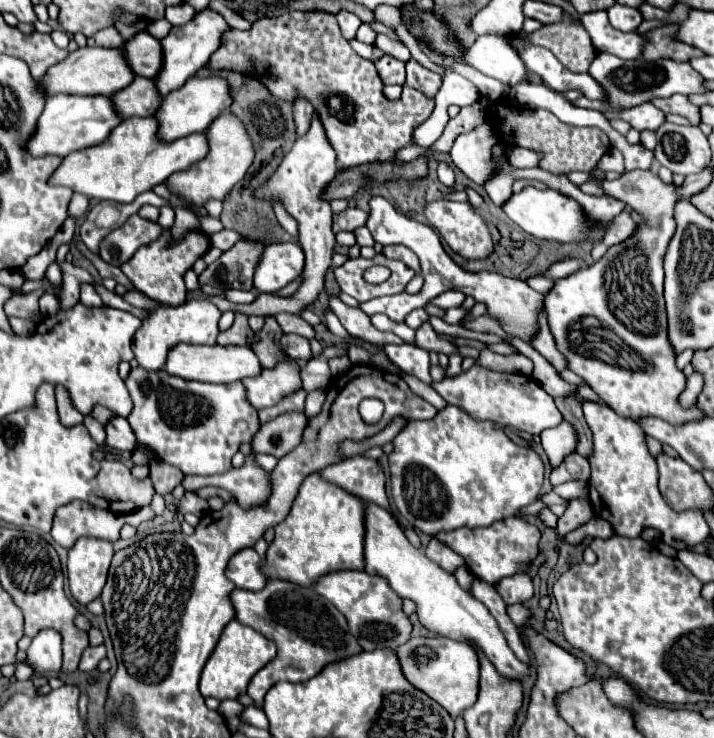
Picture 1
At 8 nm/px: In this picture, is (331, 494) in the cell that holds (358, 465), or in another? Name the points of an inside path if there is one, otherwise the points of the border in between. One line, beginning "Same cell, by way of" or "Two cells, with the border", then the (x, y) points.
Two cells, with the border (320, 472), (324, 479), (339, 485), (348, 493), (361, 497), (365, 502)

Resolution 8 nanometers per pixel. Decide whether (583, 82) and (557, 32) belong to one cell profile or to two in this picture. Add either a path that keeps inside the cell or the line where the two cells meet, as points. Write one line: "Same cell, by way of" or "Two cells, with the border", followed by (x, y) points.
Two cells, with the border (519, 52), (523, 49), (525, 42), (529, 42), (529, 44), (549, 49), (556, 56), (556, 59), (570, 71), (576, 73), (588, 72)

